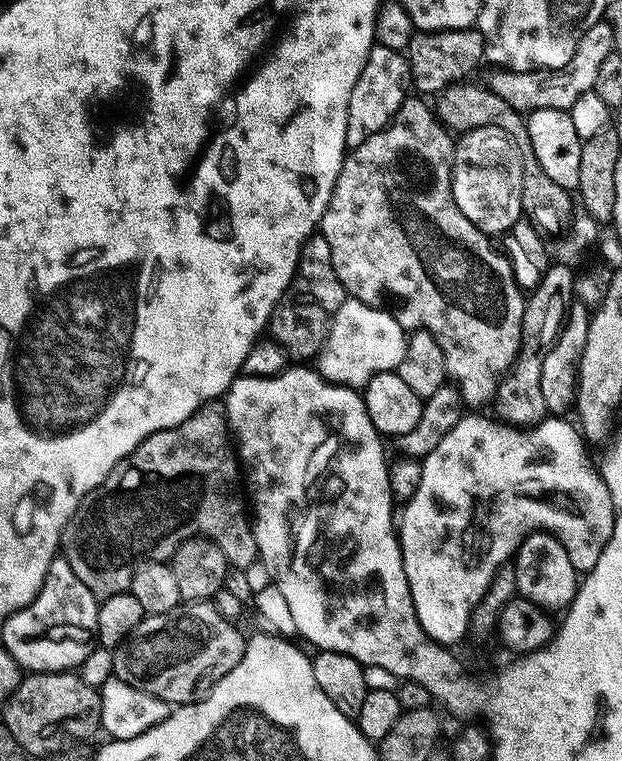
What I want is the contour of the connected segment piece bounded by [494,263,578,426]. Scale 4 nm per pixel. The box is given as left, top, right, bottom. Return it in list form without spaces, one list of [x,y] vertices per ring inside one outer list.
[[[553,263],[527,297],[522,314],[520,352],[510,371],[501,379],[494,401],[494,408],[500,411],[499,419],[503,423],[535,426],[549,415],[546,398],[542,398],[542,362],[560,334],[566,309],[573,303],[577,277],[577,273],[572,273],[566,265]]]

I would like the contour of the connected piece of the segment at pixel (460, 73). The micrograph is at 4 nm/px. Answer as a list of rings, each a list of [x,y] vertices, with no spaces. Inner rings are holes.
[[[475,27],[455,28],[445,32],[417,31],[406,50],[410,80],[417,93],[439,94],[452,85],[467,81],[468,76],[481,63],[485,63],[484,36]]]

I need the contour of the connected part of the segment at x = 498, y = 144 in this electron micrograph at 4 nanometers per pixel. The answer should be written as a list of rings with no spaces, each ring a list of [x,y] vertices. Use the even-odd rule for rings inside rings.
[[[486,125],[475,128],[463,133],[455,141],[452,153],[452,197],[458,210],[462,210],[462,214],[470,218],[470,222],[476,229],[489,237],[496,238],[499,232],[511,233],[513,226],[522,218],[523,164],[524,156],[514,137],[506,130],[499,129],[498,126]]]

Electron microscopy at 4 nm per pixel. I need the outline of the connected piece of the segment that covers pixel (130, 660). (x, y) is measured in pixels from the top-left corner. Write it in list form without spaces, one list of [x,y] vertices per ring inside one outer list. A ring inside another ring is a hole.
[[[206,600],[181,602],[166,614],[145,615],[126,643],[115,649],[114,676],[164,704],[194,704],[242,662],[246,636],[235,627],[215,603]]]

